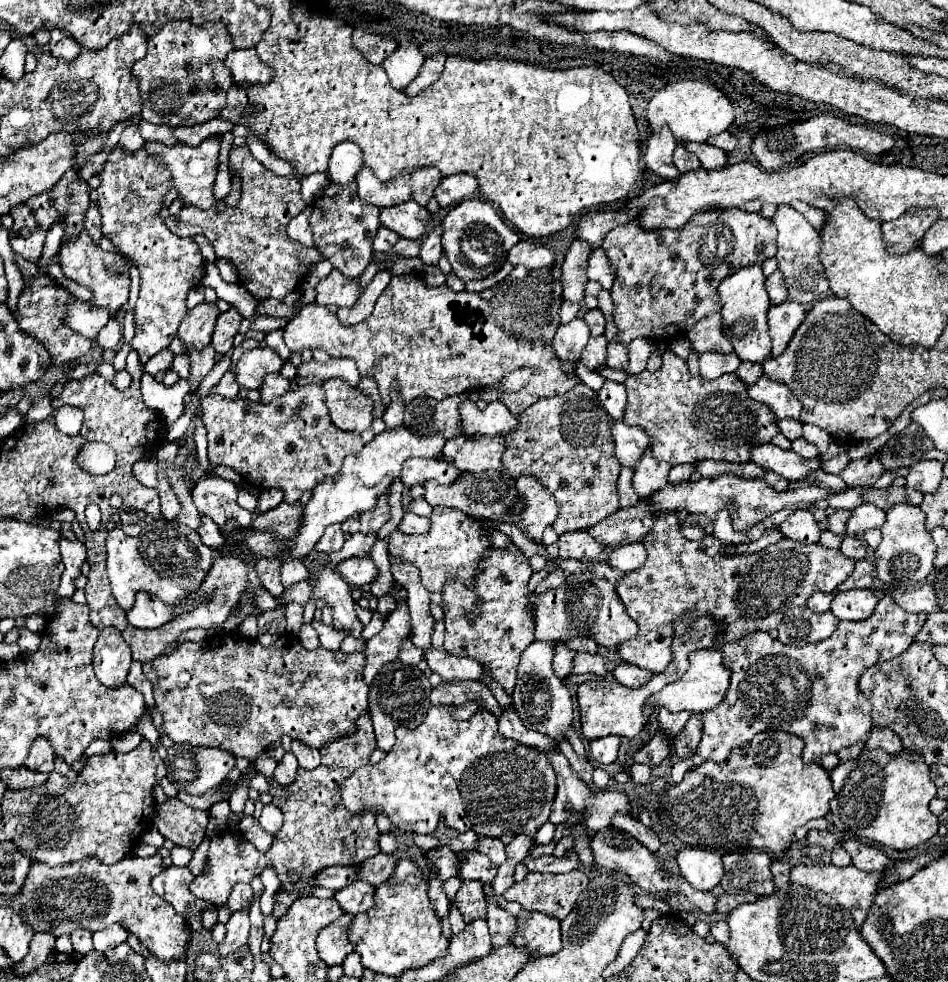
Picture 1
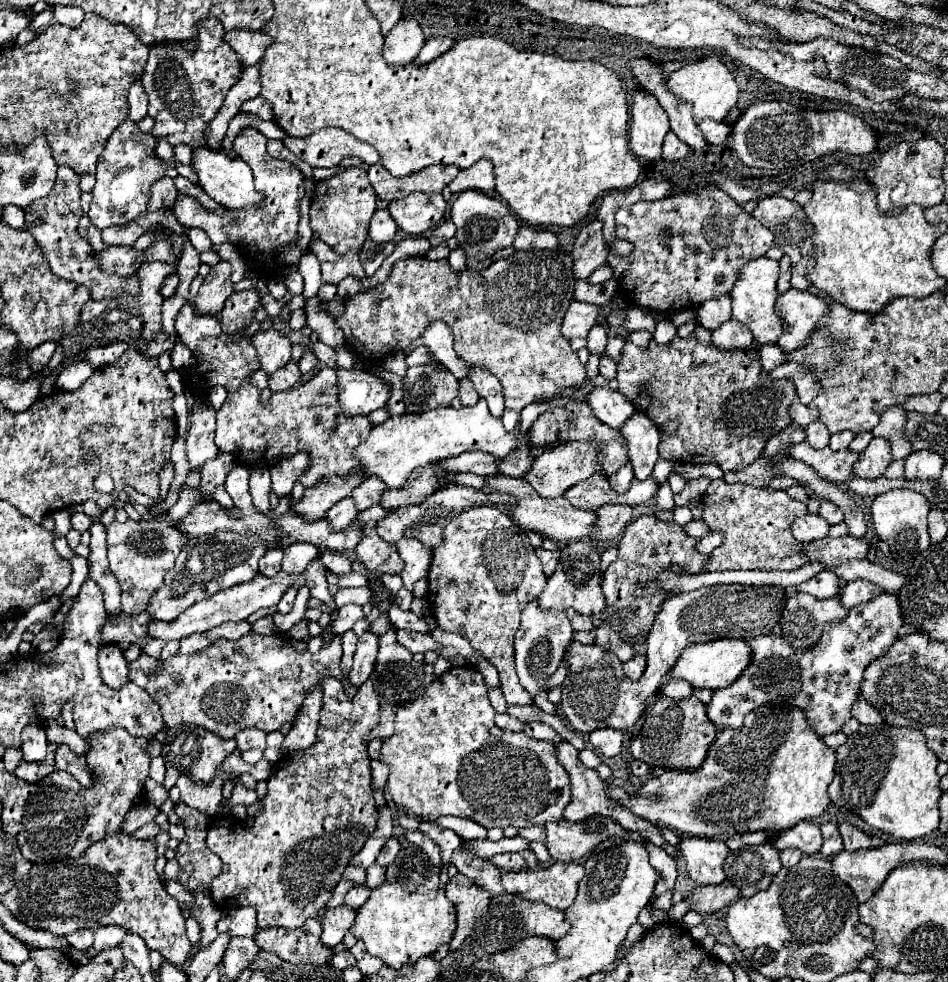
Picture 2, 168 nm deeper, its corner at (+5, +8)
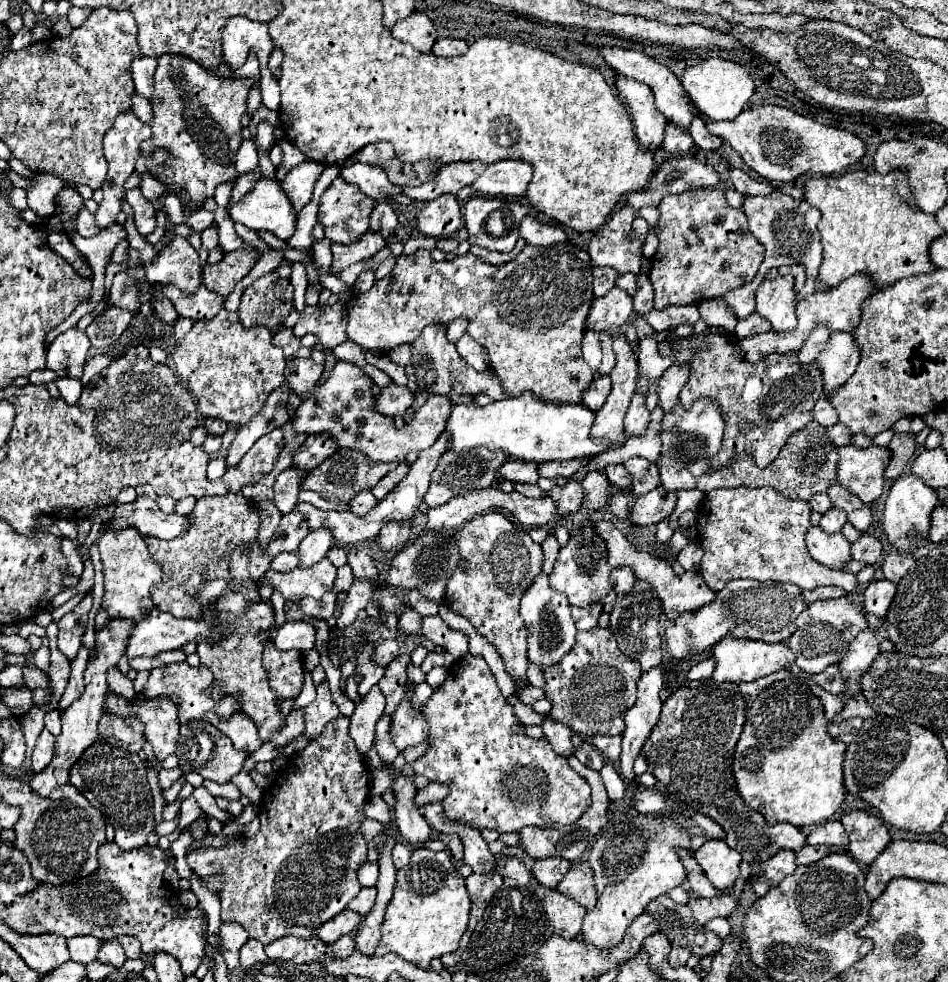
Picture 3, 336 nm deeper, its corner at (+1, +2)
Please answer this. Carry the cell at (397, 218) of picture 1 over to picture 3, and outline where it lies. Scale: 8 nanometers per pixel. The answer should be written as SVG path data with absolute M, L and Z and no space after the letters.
M442 194L436 200L424 202L416 214L416 228L430 238L450 238L462 224L460 204L452 194Z

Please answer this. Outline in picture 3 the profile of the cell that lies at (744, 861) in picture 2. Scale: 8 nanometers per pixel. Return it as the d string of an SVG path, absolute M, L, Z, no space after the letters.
M778 850L770 860L766 862L752 862L750 864L750 876L746 882L754 890L756 896L764 896L768 888L778 886L780 880L786 874L792 874L796 870L794 864L794 852L790 850Z

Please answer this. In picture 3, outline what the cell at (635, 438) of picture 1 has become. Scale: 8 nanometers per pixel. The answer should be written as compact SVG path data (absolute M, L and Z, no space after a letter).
M602 376L602 378L594 380L592 386L588 386L588 390L584 392L582 404L586 408L590 408L592 412L598 412L602 408L602 404L606 402L608 394L610 394L610 378L608 376Z

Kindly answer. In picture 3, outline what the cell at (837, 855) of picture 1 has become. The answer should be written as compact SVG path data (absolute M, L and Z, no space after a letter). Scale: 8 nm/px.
M826 822L816 826L810 834L808 834L808 844L810 846L820 846L826 844L832 850L842 850L848 846L848 836L844 832L844 826L840 822Z

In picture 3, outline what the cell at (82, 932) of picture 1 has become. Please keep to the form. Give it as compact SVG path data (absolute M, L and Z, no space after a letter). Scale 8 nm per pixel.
M76 936L68 940L68 950L70 950L70 958L74 962L80 964L88 964L96 960L96 954L102 946L102 940L98 938L88 938L88 936Z

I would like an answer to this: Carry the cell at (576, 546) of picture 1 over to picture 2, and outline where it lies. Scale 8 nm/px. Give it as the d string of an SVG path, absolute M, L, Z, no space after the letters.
M610 504L598 508L596 512L598 526L592 532L592 542L608 542L618 538L620 532L624 532L624 528L630 524L632 510L634 510L632 506L622 506L622 504Z

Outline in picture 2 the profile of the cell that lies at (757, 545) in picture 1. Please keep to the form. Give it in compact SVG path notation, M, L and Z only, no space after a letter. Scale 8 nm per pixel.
M710 532L710 534L706 534L704 538L698 540L696 550L698 550L700 554L708 556L708 554L710 554L714 548L718 548L720 544L722 544L722 534L718 534L718 532Z

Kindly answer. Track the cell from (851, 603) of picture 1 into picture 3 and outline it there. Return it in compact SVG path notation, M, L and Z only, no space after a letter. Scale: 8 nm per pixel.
M872 580L868 584L868 588L864 590L864 596L866 596L866 612L868 614L874 614L878 618L884 618L888 608L890 608L890 602L896 594L896 584L890 582L890 580Z

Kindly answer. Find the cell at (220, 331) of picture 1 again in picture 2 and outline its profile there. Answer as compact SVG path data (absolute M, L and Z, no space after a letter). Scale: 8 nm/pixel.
M256 288L234 292L220 312L220 326L222 332L234 334L240 328L246 328L254 320L254 310L260 306L260 294Z

